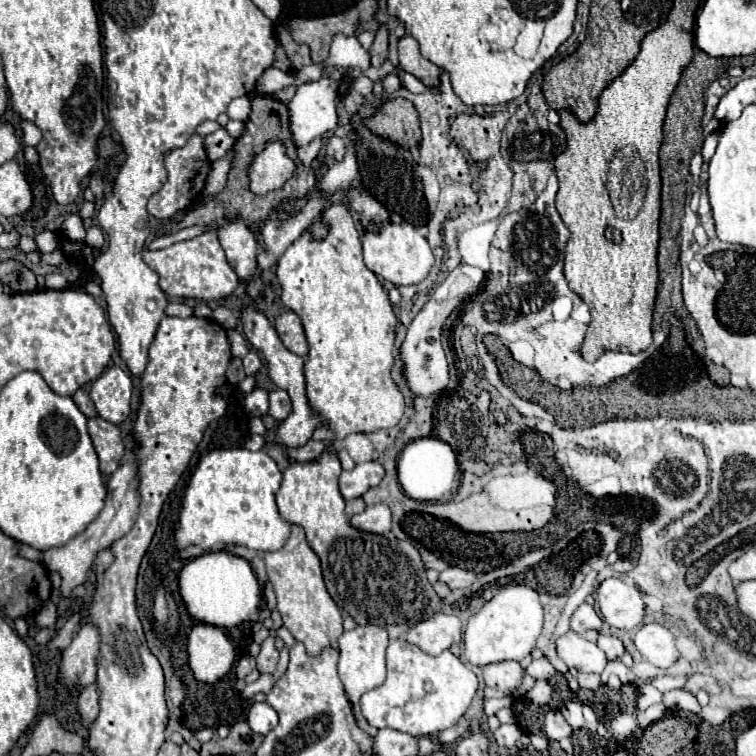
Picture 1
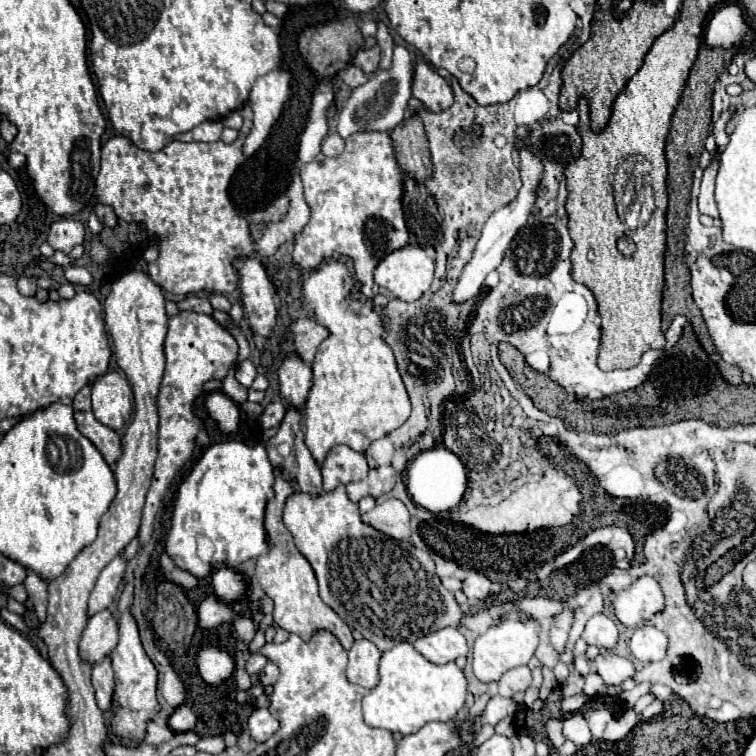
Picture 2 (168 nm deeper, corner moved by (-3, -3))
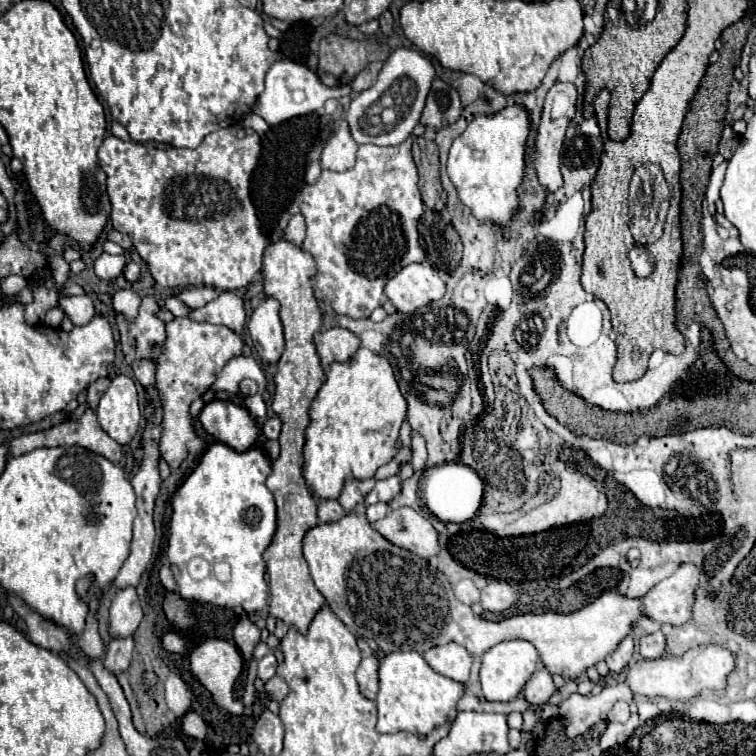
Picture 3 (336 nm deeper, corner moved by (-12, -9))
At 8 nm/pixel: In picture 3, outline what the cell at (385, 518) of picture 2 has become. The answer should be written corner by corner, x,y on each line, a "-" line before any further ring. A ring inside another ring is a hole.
400,507
396,511
390,511
384,519
374,523
374,529
390,543
408,549
424,559
436,555
436,529
412,507

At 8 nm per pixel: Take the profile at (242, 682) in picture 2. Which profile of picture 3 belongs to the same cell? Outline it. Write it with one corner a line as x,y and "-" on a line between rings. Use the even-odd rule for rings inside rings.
240,619
234,627
234,643
238,645
244,661
252,659
252,651
260,641
260,629
250,619

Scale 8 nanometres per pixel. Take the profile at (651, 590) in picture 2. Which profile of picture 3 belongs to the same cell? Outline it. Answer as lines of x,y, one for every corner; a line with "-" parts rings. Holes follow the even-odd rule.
680,565
670,577
662,579
640,599
644,615
656,623
686,623
690,619
698,581
700,571
696,565

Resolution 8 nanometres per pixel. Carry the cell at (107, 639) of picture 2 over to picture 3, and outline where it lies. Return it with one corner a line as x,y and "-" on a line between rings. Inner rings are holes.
128,587
116,593
110,605
108,633
112,639
130,637
142,621
142,607
136,597
136,589

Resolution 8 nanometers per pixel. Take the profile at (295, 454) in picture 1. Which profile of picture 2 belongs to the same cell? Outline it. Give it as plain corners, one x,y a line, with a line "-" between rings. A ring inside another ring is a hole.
337,445
321,465
323,487
325,491
333,491
337,485
361,481
367,477
367,471
369,467
363,453
355,453
347,445

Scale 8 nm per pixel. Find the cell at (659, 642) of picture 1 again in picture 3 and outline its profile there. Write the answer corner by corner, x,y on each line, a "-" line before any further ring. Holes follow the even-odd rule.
654,631
650,635
644,635
638,643
638,653
644,659
658,659
664,655
664,651
666,651
666,639
664,639
662,631

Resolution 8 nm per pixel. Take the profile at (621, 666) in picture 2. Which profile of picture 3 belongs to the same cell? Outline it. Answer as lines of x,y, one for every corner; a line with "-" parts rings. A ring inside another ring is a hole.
700,645
696,649
686,651
684,659
670,659
660,657
654,661
638,661
630,663
624,669
624,679
618,677
618,681
626,683
634,693
646,695
646,697
670,697
678,701
688,701
694,695
698,695
704,687
706,689
722,689
726,685
726,675
734,669
734,657
722,647
716,645

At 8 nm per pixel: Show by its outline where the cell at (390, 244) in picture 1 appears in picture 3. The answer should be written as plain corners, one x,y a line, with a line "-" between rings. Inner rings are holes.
412,263
396,273
384,289
386,297
400,313
416,313
416,309
442,299
444,281
438,271
428,263

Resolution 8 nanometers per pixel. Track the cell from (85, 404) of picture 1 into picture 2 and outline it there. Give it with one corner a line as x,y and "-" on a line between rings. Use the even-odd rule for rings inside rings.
85,385
73,399
73,409
77,411
89,411
91,409
91,387

